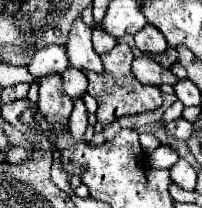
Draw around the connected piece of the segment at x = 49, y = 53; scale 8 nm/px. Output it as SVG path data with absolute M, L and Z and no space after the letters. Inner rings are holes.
M46 46L42 50L36 50L34 58L28 62L28 72L32 74L32 84L40 84L42 78L50 76L50 74L62 74L62 70L68 68L66 62L66 52L62 50L62 46Z

